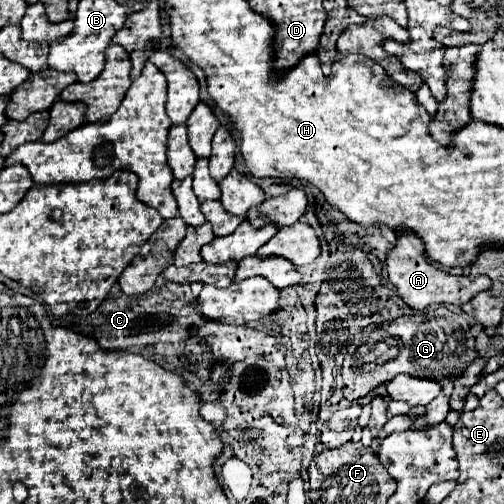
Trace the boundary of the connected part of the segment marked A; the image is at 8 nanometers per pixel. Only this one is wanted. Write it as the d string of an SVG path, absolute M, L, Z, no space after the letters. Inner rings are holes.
M406 230L396 232L396 244L388 252L386 266L388 266L388 278L396 286L400 298L414 310L426 310L428 306L436 306L436 304L460 306L460 304L468 302L470 296L490 288L490 280L486 276L476 276L476 278L470 278L464 274L454 276L448 270L444 270L442 266L430 262L424 252L422 240L418 240L418 236L414 236L414 232L406 232Z

